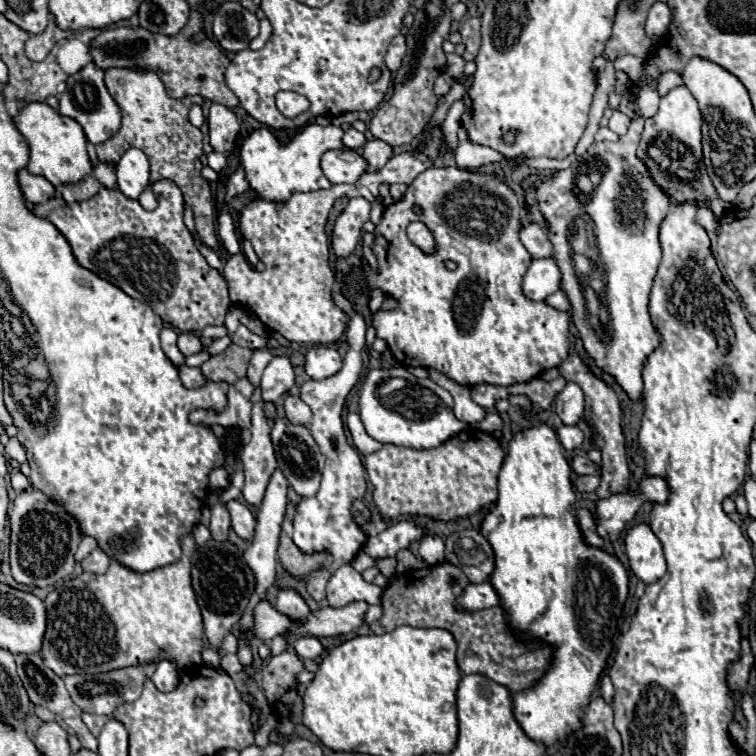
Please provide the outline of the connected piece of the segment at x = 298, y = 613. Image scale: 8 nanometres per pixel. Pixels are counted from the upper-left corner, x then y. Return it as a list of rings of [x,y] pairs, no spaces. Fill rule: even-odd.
[[[292,588],[280,590],[276,610],[290,616],[290,618],[296,618],[296,620],[302,620],[302,618],[306,618],[310,614],[310,608],[308,608],[306,600]]]

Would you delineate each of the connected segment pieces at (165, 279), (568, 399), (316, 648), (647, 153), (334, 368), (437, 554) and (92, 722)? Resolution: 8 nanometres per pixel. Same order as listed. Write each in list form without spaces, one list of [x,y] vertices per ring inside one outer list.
[[[162,180],[156,182],[156,196],[158,196],[158,208],[148,212],[136,200],[126,198],[120,190],[102,186],[96,196],[84,200],[82,204],[66,204],[62,198],[56,196],[46,200],[46,204],[32,206],[32,212],[40,218],[50,220],[60,230],[60,234],[68,240],[76,262],[82,268],[94,272],[102,280],[108,280],[128,296],[144,304],[150,304],[150,308],[164,322],[172,324],[172,328],[180,332],[200,332],[206,326],[222,326],[226,310],[230,306],[228,286],[226,280],[220,276],[220,272],[208,266],[206,258],[194,244],[190,230],[182,222],[182,210],[184,210],[182,192],[174,182]]]
[[[568,382],[556,396],[556,414],[564,424],[578,424],[584,414],[584,392],[576,382]]]
[[[308,636],[308,638],[296,638],[294,642],[292,642],[292,648],[296,650],[296,652],[304,652],[304,658],[312,658],[312,660],[316,660],[320,654],[322,654],[322,644],[320,644],[320,640],[318,638],[314,638],[314,636]]]
[[[676,86],[668,96],[660,100],[658,114],[646,120],[642,140],[636,152],[638,158],[646,164],[654,184],[670,196],[672,204],[678,206],[678,204],[686,204],[686,200],[694,200],[696,204],[702,206],[704,202],[708,202],[708,208],[714,212],[714,216],[722,218],[722,214],[726,214],[732,208],[732,204],[726,204],[718,196],[706,172],[702,160],[702,144],[700,144],[700,128],[703,122],[698,104],[690,94],[690,90],[686,86]]]
[[[316,346],[310,348],[306,354],[304,370],[312,380],[324,380],[334,376],[342,368],[342,358],[336,348],[330,346]]]
[[[428,536],[420,542],[418,552],[426,564],[438,564],[444,560],[444,542],[438,536]]]
[[[84,712],[82,714],[82,720],[84,720],[84,724],[88,726],[88,730],[94,734],[94,736],[98,736],[100,734],[100,730],[102,730],[102,726],[106,724],[106,716],[98,716],[98,714],[90,714],[90,712]]]

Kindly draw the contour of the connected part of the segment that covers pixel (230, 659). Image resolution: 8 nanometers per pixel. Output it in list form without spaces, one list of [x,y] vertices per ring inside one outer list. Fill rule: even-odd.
[[[227,654],[224,656],[224,658],[222,658],[222,668],[224,668],[224,672],[230,674],[230,676],[234,676],[234,674],[238,674],[238,672],[244,670],[244,666],[240,664],[240,660],[238,660],[236,654]]]

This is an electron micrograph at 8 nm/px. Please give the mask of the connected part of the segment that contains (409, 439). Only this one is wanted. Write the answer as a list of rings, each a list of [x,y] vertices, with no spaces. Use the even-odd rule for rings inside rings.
[[[404,366],[394,368],[380,368],[370,370],[364,386],[360,390],[360,402],[358,402],[358,414],[366,428],[366,432],[382,442],[382,444],[394,444],[402,448],[414,448],[414,450],[428,450],[436,448],[448,438],[456,436],[458,432],[466,430],[468,424],[456,420],[452,414],[454,400],[448,390],[434,384],[430,378],[416,378],[412,376]],[[390,378],[400,378],[404,384],[392,394],[380,394],[380,386],[388,382]]]

